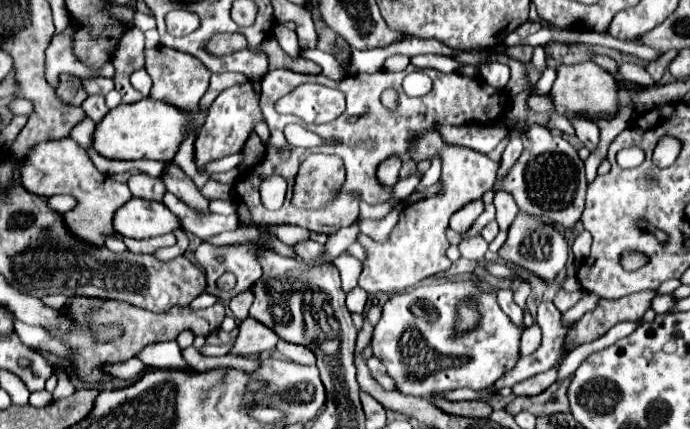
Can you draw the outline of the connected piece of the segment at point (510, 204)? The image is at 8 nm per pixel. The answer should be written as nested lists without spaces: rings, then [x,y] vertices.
[[[499,191],[495,194],[493,204],[496,207],[496,221],[499,229],[508,231],[519,212],[513,196],[505,191]]]

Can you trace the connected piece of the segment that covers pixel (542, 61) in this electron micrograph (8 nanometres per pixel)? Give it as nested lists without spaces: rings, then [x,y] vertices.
[[[534,47],[534,57],[530,61],[530,65],[536,69],[536,71],[544,71],[546,69],[546,53],[544,53],[544,47]]]

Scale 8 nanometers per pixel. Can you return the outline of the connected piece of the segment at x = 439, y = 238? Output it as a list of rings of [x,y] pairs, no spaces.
[[[434,131],[420,133],[416,141],[412,143],[409,153],[417,163],[424,159],[433,159],[435,155],[441,156],[440,185],[442,189],[434,197],[408,205],[402,211],[400,221],[394,227],[388,243],[380,245],[368,239],[368,235],[358,235],[358,243],[368,253],[358,285],[370,295],[388,293],[388,291],[404,291],[430,275],[446,271],[450,267],[450,259],[446,257],[446,249],[450,245],[446,239],[450,215],[462,209],[466,203],[474,199],[482,199],[482,195],[486,193],[486,155],[484,153],[478,153],[468,147],[444,143],[440,139],[440,133]]]

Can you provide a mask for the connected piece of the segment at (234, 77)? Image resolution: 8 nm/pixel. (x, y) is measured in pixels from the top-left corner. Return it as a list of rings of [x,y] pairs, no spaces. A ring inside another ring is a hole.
[[[214,73],[212,79],[210,79],[210,87],[206,91],[206,95],[202,97],[200,101],[200,107],[202,109],[208,109],[210,107],[210,101],[224,89],[232,87],[232,85],[238,85],[238,83],[244,83],[246,77],[240,75],[240,73]]]

